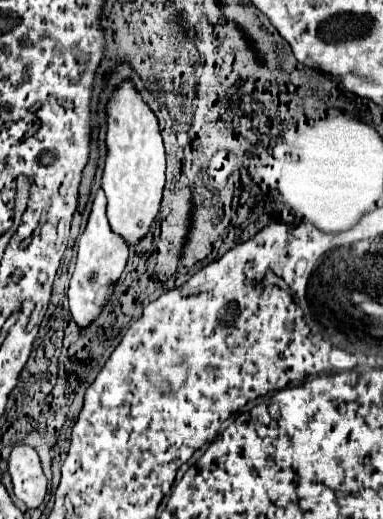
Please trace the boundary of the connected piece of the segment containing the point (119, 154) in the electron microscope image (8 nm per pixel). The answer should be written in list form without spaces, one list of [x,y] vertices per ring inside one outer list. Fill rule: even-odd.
[[[123,80],[113,88],[107,104],[107,158],[103,168],[103,190],[107,194],[107,218],[113,232],[135,244],[147,234],[153,218],[159,212],[161,192],[165,184],[165,148],[159,132],[159,122],[153,110],[131,80]]]

